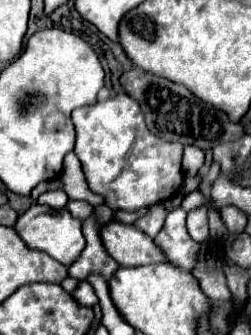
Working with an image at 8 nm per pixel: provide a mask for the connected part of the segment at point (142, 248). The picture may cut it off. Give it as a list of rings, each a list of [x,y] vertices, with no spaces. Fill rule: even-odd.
[[[122,222],[104,224],[100,228],[100,238],[106,252],[120,266],[144,266],[166,260],[162,252],[158,252],[152,238],[148,238],[144,232],[136,230],[130,224]]]

